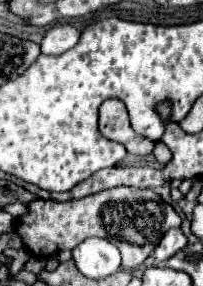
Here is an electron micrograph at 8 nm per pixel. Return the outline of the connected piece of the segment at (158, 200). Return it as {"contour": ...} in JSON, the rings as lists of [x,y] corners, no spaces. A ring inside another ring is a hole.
{"contour":[[[119,186],[69,202],[33,200],[29,204],[29,214],[17,220],[17,234],[21,236],[23,246],[29,246],[29,250],[41,258],[53,256],[61,250],[73,250],[85,238],[99,236],[119,248],[125,268],[135,268],[151,254],[151,246],[159,240],[159,230],[179,226],[179,214],[157,192]]]}

